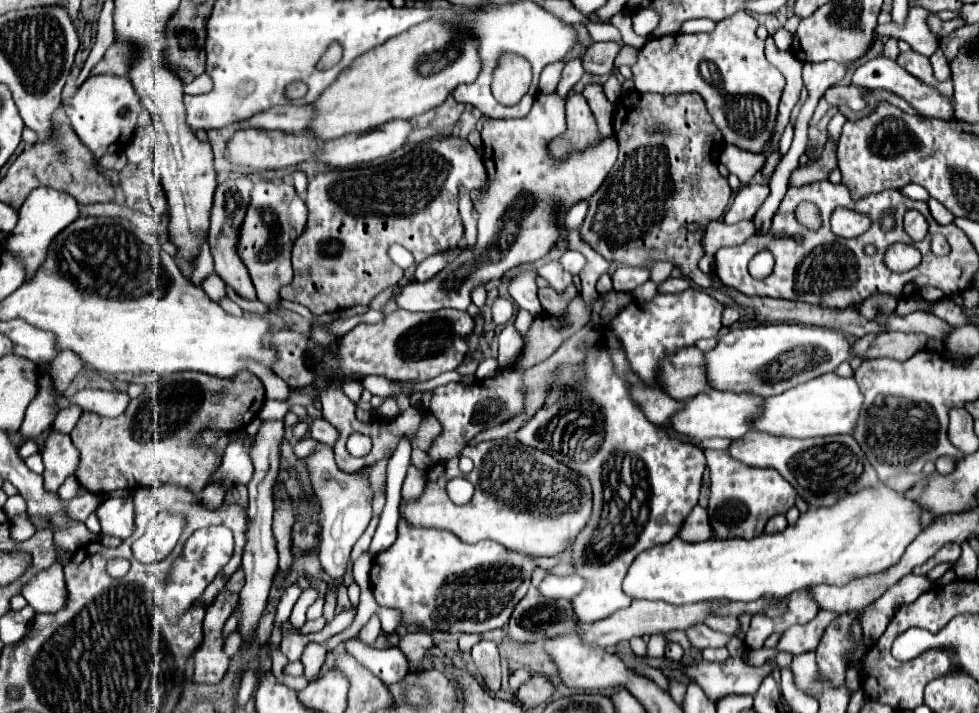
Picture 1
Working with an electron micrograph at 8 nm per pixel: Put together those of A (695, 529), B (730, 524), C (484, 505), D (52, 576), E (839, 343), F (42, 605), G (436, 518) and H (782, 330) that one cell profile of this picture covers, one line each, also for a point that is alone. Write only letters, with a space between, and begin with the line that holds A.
A
B
C G
D F
E H

